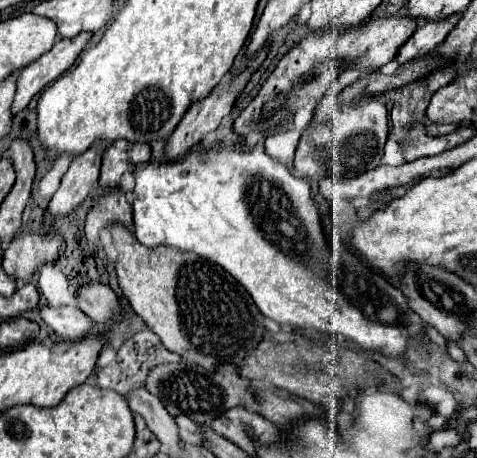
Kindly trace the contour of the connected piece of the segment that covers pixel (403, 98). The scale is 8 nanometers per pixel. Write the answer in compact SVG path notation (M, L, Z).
M440 70L426 80L420 80L420 82L414 82L414 84L408 84L408 86L396 90L394 108L390 112L390 116L392 116L390 138L392 140L404 142L406 132L410 130L410 124L414 124L414 122L420 122L426 128L426 134L432 138L436 138L440 134L450 134L456 130L456 126L452 126L452 124L438 128L436 124L428 122L428 118L426 118L426 108L430 104L432 94L450 82L450 74L452 74L452 70Z

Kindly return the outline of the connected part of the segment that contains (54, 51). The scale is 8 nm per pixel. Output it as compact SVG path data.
M82 32L74 38L58 40L46 54L28 64L18 78L18 90L14 96L14 114L24 110L34 94L44 90L50 82L54 82L62 72L66 72L82 52L82 48L90 42L92 32Z

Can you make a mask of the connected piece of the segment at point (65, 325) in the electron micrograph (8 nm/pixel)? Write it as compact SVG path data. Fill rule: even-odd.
M44 306L40 310L44 322L64 340L80 340L92 334L92 320L84 316L80 308L74 306L60 306L60 308L50 308Z

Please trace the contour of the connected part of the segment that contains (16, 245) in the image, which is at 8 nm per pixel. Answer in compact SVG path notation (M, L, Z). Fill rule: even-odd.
M18 234L4 252L2 268L10 278L22 284L24 278L36 274L40 266L56 262L64 254L64 248L64 240L56 234Z

